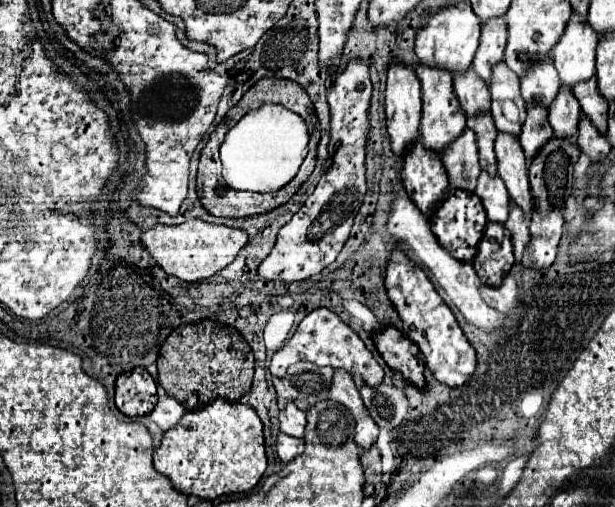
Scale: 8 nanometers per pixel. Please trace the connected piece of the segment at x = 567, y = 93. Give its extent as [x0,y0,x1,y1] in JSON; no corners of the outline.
[548,90,582,138]

